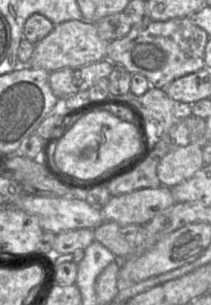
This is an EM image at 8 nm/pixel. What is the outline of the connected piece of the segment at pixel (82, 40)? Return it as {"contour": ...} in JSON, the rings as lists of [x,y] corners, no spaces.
{"contour":[[[71,20],[54,26],[54,29],[35,44],[28,66],[48,72],[69,67],[80,67],[106,58],[109,42],[100,38],[95,23],[87,20]]]}

